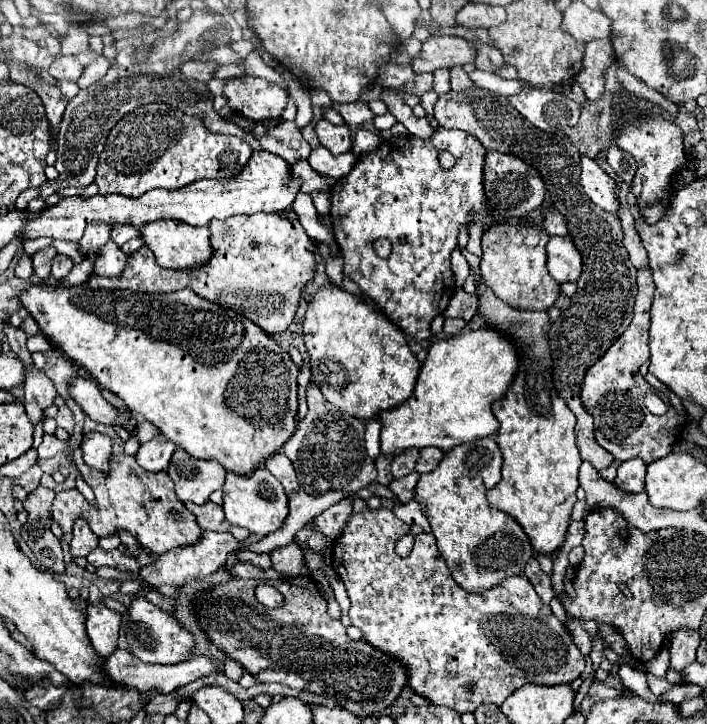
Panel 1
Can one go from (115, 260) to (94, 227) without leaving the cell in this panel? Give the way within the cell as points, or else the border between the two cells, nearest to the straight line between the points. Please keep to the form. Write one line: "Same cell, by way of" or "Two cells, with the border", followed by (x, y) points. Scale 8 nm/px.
Two cells, with the border (94, 259), (94, 257), (96, 257), (96, 255), (99, 253), (99, 250), (110, 239)

